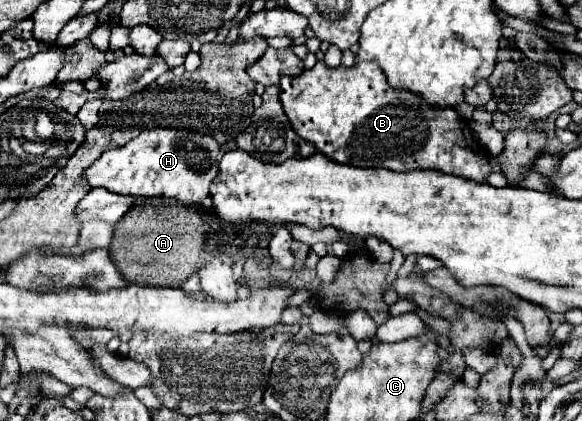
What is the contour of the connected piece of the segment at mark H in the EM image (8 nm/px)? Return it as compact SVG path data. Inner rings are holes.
M151 128L125 146L107 150L85 170L91 188L107 188L117 194L163 196L183 204L201 204L209 196L209 186L217 176L221 144L213 136L179 128Z

